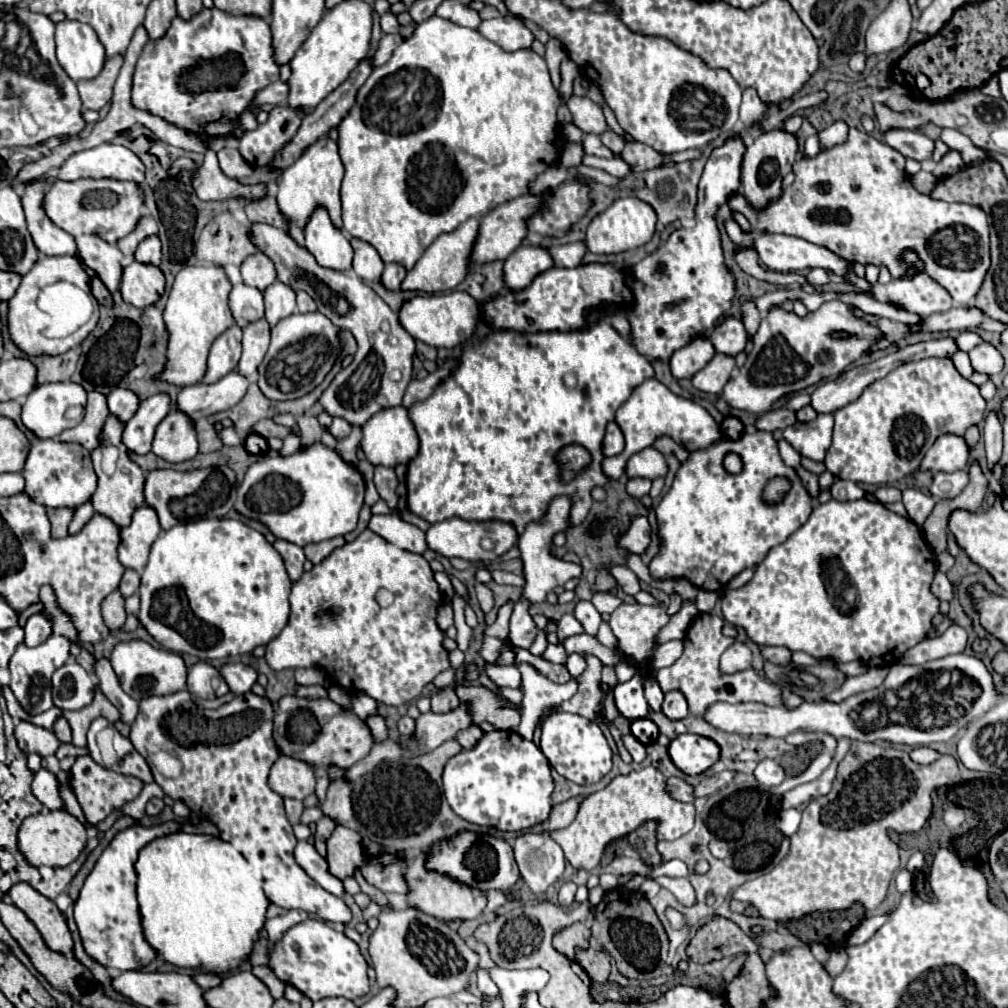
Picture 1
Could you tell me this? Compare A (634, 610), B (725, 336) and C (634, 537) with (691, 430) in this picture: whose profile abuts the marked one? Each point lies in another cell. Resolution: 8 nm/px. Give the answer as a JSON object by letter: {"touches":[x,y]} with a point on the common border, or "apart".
{"A":"apart","B":"apart","C":"apart"}

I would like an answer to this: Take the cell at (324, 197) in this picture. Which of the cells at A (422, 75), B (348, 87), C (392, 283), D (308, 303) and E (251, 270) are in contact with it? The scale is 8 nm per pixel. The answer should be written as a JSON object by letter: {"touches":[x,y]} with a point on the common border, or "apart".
{"A":{"touches":[341,184]},"B":{"touches":[304,149]},"C":"apart","D":"apart","E":"apart"}

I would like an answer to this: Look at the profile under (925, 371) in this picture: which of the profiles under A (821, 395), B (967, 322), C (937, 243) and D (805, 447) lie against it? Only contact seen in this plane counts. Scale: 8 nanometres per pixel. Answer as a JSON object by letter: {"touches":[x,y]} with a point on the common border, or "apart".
{"A":{"touches":[886,374]},"B":"apart","C":"apart","D":{"touches":[831,437]}}

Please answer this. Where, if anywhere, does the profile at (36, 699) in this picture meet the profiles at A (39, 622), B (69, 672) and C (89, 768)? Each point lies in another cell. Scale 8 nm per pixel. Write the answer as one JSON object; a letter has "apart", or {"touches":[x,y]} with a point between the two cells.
{"A":{"touches":[38,644]},"B":{"touches":[51,681]},"C":"apart"}

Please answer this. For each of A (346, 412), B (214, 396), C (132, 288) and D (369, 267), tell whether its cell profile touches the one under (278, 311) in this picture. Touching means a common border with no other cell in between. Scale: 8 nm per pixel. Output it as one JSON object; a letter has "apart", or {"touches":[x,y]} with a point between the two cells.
{"A":{"touches":[287,283]},"B":"apart","C":"apart","D":"apart"}

